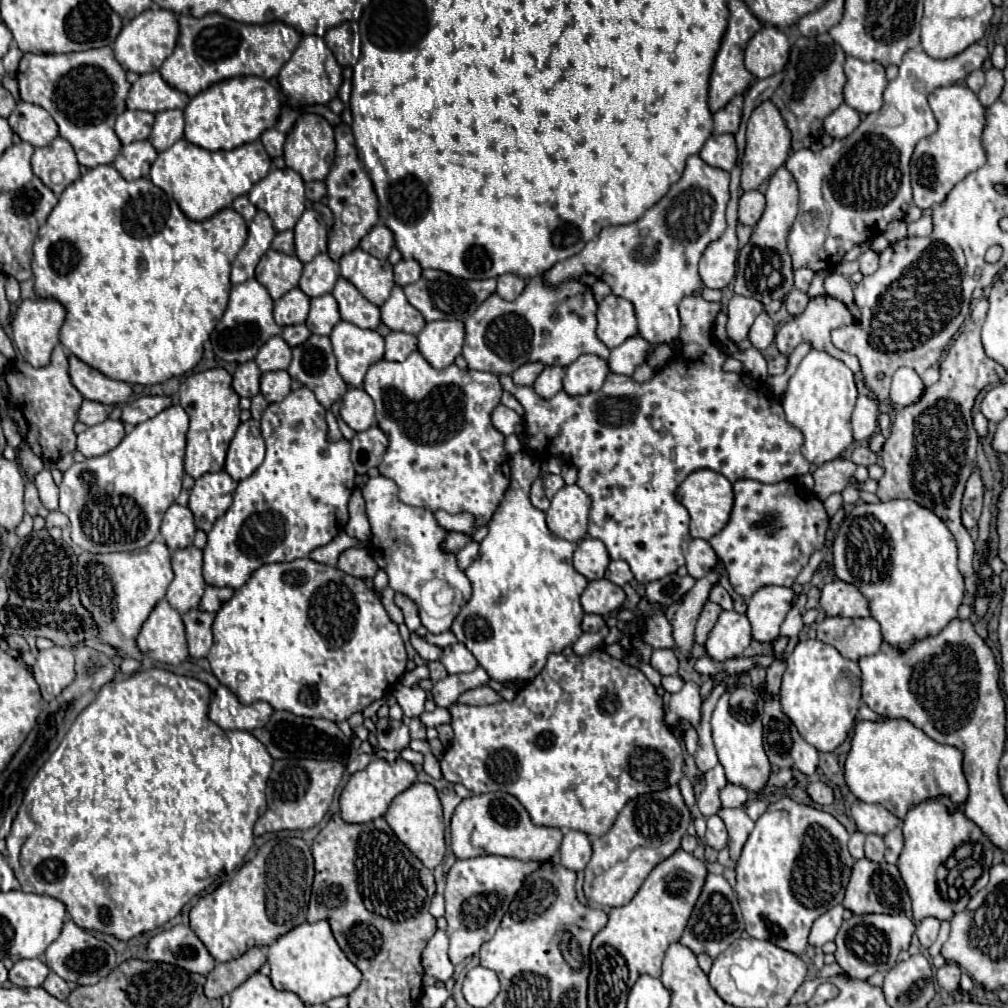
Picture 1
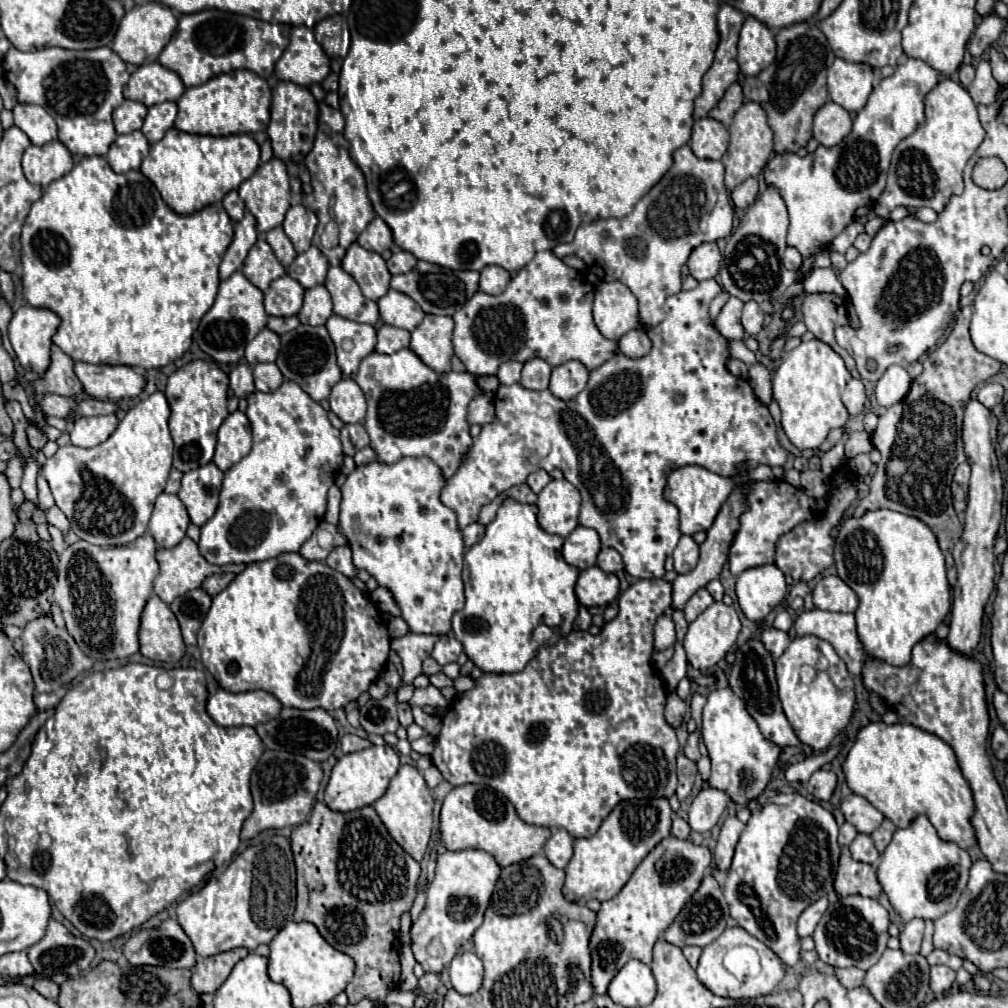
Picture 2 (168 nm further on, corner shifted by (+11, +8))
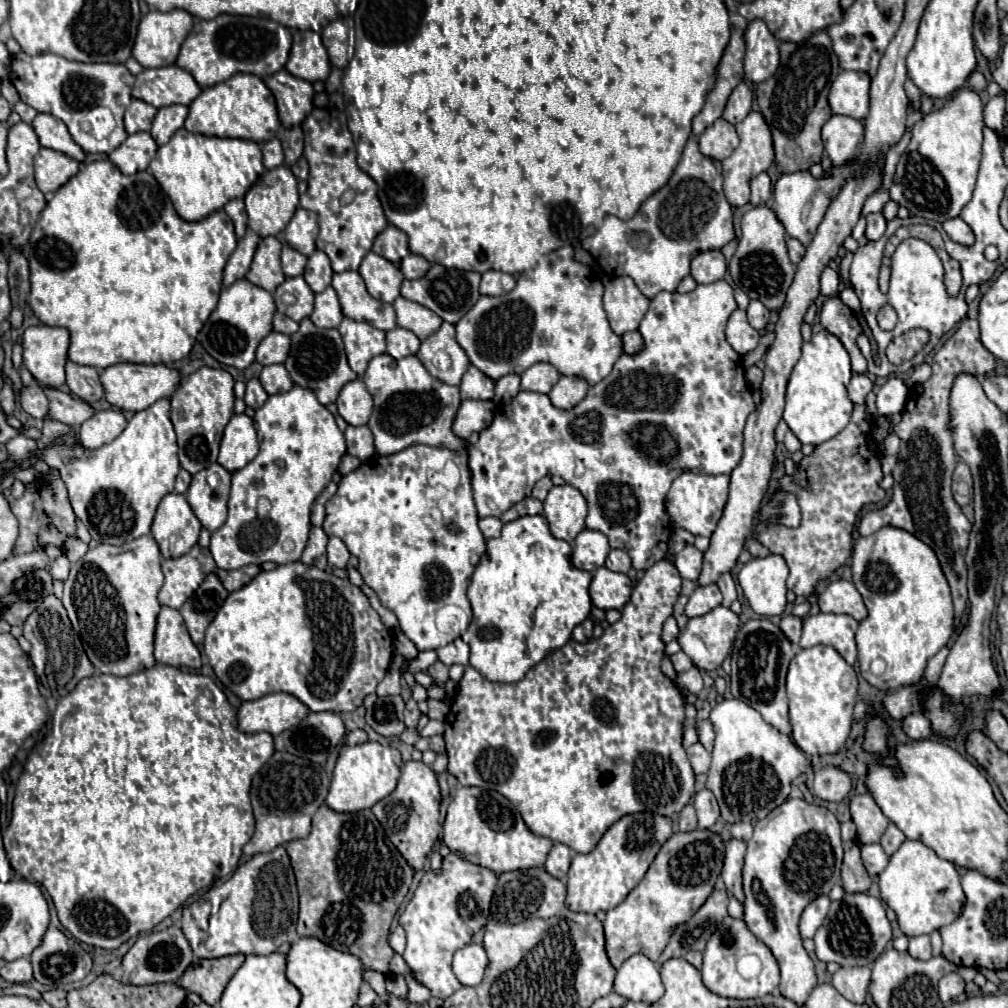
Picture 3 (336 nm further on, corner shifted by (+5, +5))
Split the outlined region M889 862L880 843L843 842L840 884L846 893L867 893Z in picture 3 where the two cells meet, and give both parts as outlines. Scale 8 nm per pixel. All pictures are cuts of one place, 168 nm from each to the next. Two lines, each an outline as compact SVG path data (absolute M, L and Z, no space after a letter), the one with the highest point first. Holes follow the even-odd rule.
M857 839L843 842L840 884L846 893L867 893L873 882L861 862L860 846Z
M880 843L862 844L860 846L861 862L868 872L870 879L877 881L879 874L889 862L889 857L884 853Z

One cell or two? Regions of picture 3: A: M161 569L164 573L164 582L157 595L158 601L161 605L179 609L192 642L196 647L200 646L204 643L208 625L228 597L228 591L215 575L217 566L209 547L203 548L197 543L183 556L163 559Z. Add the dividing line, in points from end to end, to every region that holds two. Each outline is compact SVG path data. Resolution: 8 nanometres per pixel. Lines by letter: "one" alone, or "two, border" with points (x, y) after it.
A: two, border (214, 573), (210, 573), (197, 586), (193, 594), (178, 608)

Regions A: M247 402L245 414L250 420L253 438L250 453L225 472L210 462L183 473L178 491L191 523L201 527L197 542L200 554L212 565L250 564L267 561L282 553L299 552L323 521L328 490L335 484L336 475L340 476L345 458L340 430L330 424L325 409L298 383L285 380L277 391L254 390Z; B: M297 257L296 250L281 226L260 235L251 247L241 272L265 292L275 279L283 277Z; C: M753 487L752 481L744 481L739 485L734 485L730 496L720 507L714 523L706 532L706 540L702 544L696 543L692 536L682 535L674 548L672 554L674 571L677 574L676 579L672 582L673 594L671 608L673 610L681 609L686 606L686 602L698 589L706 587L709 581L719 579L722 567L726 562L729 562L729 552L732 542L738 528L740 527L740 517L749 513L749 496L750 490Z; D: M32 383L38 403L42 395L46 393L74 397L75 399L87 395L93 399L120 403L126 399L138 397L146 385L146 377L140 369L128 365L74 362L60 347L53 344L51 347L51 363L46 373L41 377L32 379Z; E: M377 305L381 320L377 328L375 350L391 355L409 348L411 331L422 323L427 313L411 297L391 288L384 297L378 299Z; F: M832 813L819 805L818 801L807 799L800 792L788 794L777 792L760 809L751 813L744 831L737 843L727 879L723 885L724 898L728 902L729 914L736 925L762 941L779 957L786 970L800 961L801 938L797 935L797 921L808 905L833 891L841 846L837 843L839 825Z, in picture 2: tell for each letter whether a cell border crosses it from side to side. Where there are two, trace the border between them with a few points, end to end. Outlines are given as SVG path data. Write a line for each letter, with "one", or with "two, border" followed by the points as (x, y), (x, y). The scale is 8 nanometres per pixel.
A: two, border (224, 472), (215, 512), (201, 528)
B: two, border (263, 235), (273, 254), (286, 270)
C: two, border (699, 544), (698, 560), (695, 566), (688, 572), (677, 574)
D: two, border (75, 362), (73, 370), (85, 394)
E: two, border (380, 323), (399, 326), (410, 332)
F: one

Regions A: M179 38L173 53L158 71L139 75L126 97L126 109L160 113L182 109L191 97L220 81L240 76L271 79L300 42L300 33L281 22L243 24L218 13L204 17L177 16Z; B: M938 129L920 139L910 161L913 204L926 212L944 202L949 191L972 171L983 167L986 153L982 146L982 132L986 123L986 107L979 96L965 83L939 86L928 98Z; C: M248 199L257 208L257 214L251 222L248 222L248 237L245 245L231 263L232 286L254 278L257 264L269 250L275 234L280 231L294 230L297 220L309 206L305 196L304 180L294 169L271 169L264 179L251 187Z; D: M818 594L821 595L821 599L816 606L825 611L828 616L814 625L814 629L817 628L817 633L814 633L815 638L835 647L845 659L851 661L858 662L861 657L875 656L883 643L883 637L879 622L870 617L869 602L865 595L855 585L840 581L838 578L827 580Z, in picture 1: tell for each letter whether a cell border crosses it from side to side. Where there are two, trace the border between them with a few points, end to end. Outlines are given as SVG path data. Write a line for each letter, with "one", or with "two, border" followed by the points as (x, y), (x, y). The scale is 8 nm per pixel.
A: two, border (158, 71), (165, 81), (189, 98)
B: one
C: two, border (257, 210), (263, 209), (272, 222), (272, 226), (278, 231)
D: two, border (828, 616), (849, 617), (869, 617)

